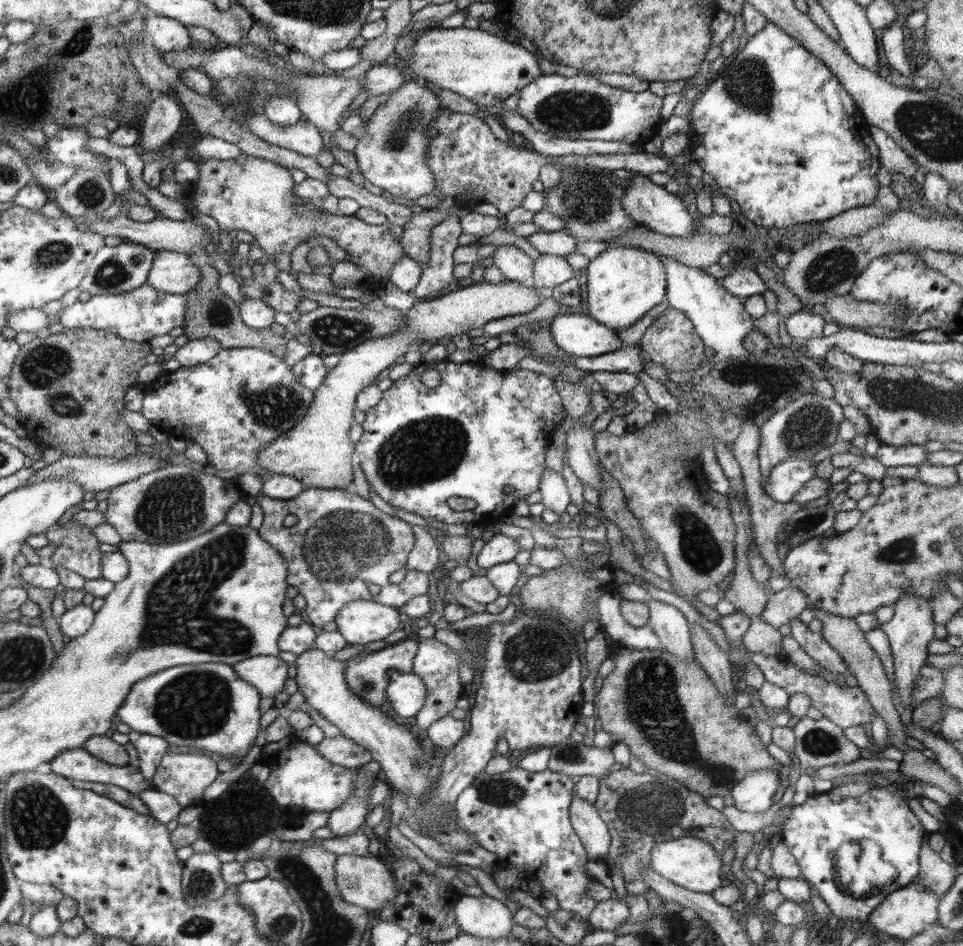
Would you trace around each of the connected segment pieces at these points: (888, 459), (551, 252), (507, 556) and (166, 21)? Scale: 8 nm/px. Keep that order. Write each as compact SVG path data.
M880 444L875 460L882 466L920 466L925 462L927 454L924 445L890 446Z
M536 232L527 238L528 244L532 245L542 255L564 257L571 253L578 253L577 243L568 232Z
M498 533L482 546L477 557L477 564L487 569L496 564L512 562L521 550L522 548L514 539Z
M151 10L145 19L145 32L161 52L185 50L194 41L187 25Z

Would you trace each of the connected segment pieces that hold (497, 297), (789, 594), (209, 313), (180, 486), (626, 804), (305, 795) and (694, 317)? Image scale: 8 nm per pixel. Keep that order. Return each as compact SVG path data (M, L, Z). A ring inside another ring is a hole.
M507 280L500 284L474 282L472 285L460 287L456 291L451 291L433 300L423 299L416 301L411 309L404 314L405 325L400 327L395 334L392 333L379 339L363 342L341 355L337 366L328 371L323 385L314 392L315 398L312 401L311 407L307 410L307 414L286 435L282 435L274 443L269 444L259 452L259 463L265 469L271 471L272 474L292 476L302 484L312 486L312 488L345 490L353 482L352 478L354 478L354 474L352 474L354 468L352 468L350 460L352 460L355 446L350 442L350 438L348 438L348 430L354 424L354 416L352 416L352 412L354 412L354 398L359 396L359 392L363 388L370 387L382 370L386 370L390 364L394 365L397 358L404 356L411 348L418 348L419 344L422 344L425 340L438 339L446 341L457 334L468 333L472 328L483 328L491 320L532 312L541 300L542 297L539 295L539 291L534 287L522 286L520 283Z
M791 586L770 596L768 605L760 618L766 624L779 629L781 626L792 623L806 608L808 608L806 594L797 587Z
M204 249L188 252L188 256L199 265L202 271L202 279L198 286L192 291L185 292L186 310L183 322L184 335L189 340L192 339L214 339L219 341L223 348L259 348L266 352L275 353L276 356L283 357L287 352L287 339L269 328L256 330L248 325L238 310L238 304L230 299L218 287L219 273L214 265L206 261L207 252Z
M186 463L168 464L139 476L132 482L110 489L107 497L108 508L105 512L106 523L116 528L122 541L147 542L148 544L174 544L194 539L210 532L217 524L227 520L230 509L240 500L238 486L230 486L226 479L207 474L200 466Z
M629 767L608 773L599 781L599 793L594 803L599 815L610 826L608 863L620 868L627 892L640 894L650 890L641 870L651 868L651 850L658 843L693 836L715 846L720 856L729 848L737 831L721 810L710 807L706 799L668 776L636 773Z
M284 737L277 742L265 743L262 760L270 767L270 775L263 786L276 804L299 806L308 811L329 812L342 807L355 791L355 776L352 768L334 764L314 745L296 738Z
M660 257L667 269L668 306L681 310L694 325L698 336L705 346L712 348L715 354L710 360L715 363L730 359L742 359L752 353L743 342L753 331L753 316L746 309L743 298L728 292L718 277L705 270L684 264L670 257Z

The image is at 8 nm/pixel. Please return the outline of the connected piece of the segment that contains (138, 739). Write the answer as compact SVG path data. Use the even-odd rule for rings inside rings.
M133 729L128 736L129 742L132 742L137 750L140 772L145 778L151 780L171 744L168 740L164 740L164 737L152 736L151 733L138 732Z

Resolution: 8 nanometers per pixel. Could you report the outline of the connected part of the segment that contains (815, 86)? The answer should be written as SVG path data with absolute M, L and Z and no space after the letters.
M769 22L760 32L750 37L750 41L740 54L736 54L736 58L728 64L728 70L730 72L722 72L718 80L703 84L702 92L689 112L689 117L692 119L689 148L696 164L702 168L703 172L712 176L716 185L720 187L719 190L727 198L738 202L742 213L750 222L754 222L764 234L772 232L774 229L800 224L804 229L847 210L873 204L874 197L881 188L877 179L877 172L881 168L879 149L872 140L868 122L832 69L829 69L815 54L804 48L796 37L787 33L779 25Z

